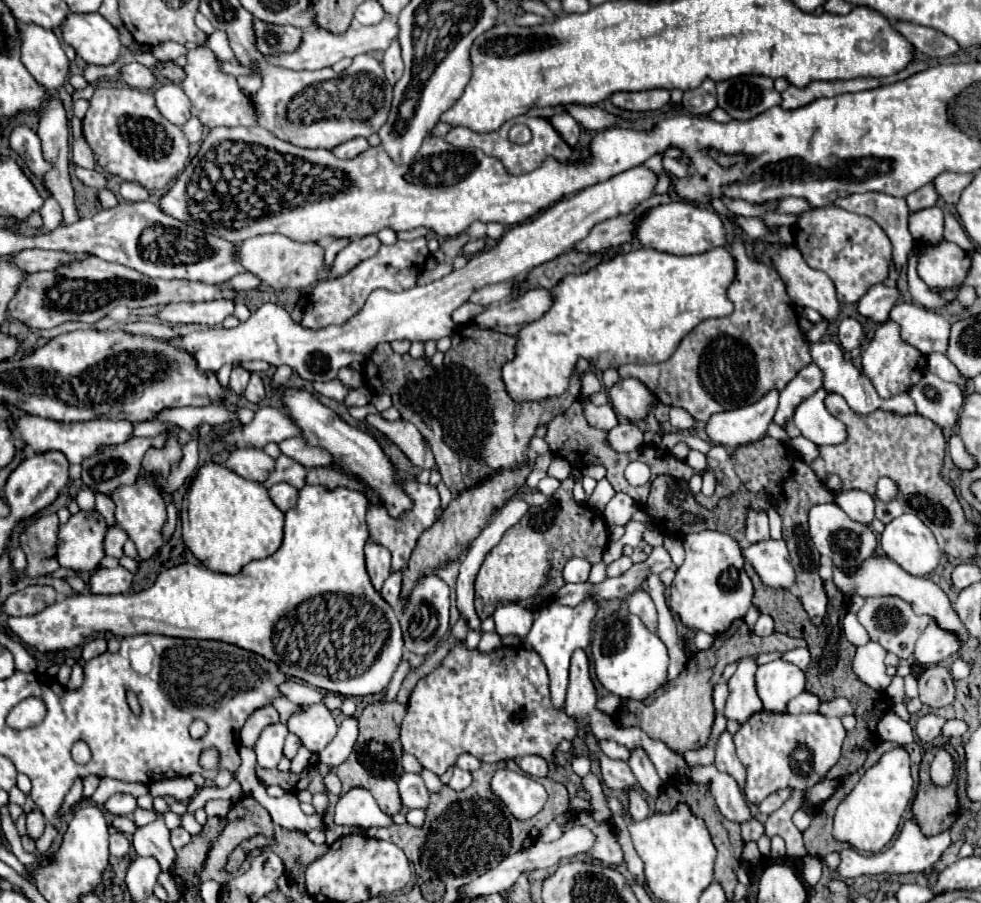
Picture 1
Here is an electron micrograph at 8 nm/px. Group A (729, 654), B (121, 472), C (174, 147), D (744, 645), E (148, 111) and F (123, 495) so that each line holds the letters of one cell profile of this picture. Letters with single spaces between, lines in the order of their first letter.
A D
B
C E
F

